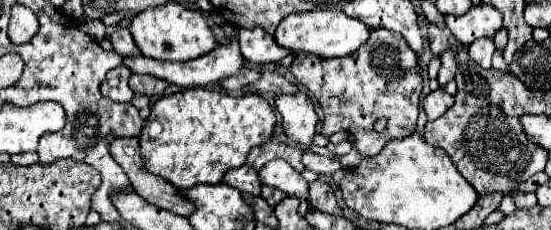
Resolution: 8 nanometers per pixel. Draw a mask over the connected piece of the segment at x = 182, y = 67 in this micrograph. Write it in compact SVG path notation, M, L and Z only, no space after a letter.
M229 23L223 25L223 30L229 34L229 45L227 47L215 47L213 51L209 51L207 55L201 55L201 59L191 59L185 63L169 63L169 61L155 61L149 57L123 57L123 63L133 71L133 73L147 73L147 75L155 75L159 79L165 79L169 83L175 83L179 87L207 87L211 83L219 83L225 77L237 75L243 67L245 67L245 57L241 55L239 43L237 43L237 31L235 27Z

